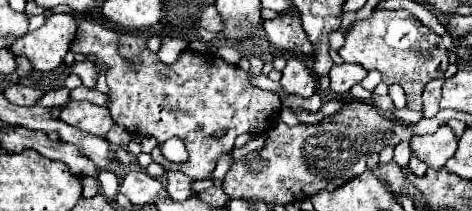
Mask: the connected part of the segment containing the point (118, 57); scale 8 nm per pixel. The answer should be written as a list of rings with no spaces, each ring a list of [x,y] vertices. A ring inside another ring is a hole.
[[[81,20],[78,25],[77,37],[72,42],[70,50],[74,53],[94,55],[98,60],[108,66],[107,84],[109,84],[109,100],[111,100],[111,114],[115,124],[123,126],[131,134],[139,132],[141,136],[155,136],[159,144],[165,140],[179,136],[187,150],[189,150],[189,160],[185,164],[173,164],[163,158],[159,146],[151,152],[153,162],[161,164],[165,170],[181,170],[193,180],[209,180],[211,172],[215,170],[215,162],[221,154],[233,150],[233,142],[239,134],[263,134],[269,128],[275,126],[277,116],[281,108],[281,100],[275,92],[255,88],[249,84],[247,74],[233,64],[223,62],[221,58],[211,58],[193,50],[183,50],[179,58],[173,64],[163,64],[155,52],[147,48],[147,40],[137,34],[122,33],[105,26],[101,26],[96,21]],[[221,128],[227,128],[227,134],[221,140],[215,140],[213,134]]]

